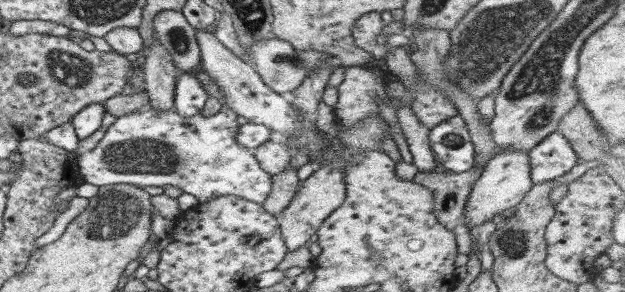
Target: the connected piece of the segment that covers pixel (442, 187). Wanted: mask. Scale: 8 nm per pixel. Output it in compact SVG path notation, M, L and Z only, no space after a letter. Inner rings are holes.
M475 160L474 166L464 172L431 172L430 174L426 174L426 172L418 171L413 178L415 183L422 185L422 187L428 189L428 191L432 193L432 214L436 217L438 223L444 225L448 230L455 234L455 239L457 240L457 250L460 254L468 255L471 252L472 239L470 239L469 227L465 225L463 212L467 196L472 190L472 185L480 176L479 166L476 164Z

